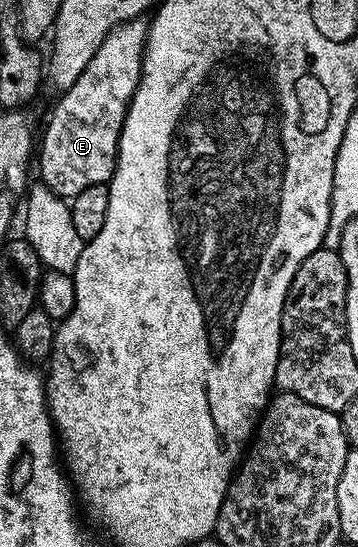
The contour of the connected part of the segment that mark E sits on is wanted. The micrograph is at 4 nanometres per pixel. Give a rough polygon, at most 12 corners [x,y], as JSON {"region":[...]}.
{"region":[[123,21],[61,94],[40,181],[105,185],[142,77],[147,22]]}

